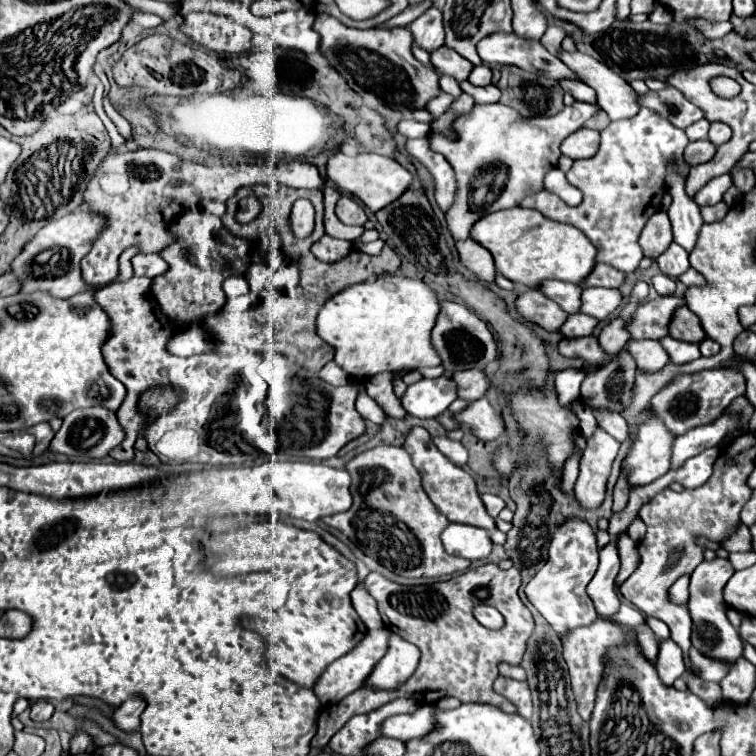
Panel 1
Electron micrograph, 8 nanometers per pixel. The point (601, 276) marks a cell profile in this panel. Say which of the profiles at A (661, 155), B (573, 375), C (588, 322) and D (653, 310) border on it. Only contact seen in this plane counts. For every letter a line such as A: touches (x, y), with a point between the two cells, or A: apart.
A: touches (611, 266)
B: apart
C: apart
D: apart

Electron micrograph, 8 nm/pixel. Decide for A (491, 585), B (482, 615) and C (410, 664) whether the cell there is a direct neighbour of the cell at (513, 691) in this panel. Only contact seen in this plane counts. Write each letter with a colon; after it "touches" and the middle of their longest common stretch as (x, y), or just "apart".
A: touches (502, 695)
B: apart
C: apart

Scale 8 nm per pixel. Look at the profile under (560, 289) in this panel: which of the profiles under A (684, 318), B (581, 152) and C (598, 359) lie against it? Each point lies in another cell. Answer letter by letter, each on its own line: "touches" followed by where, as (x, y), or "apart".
A: apart
B: apart
C: apart

